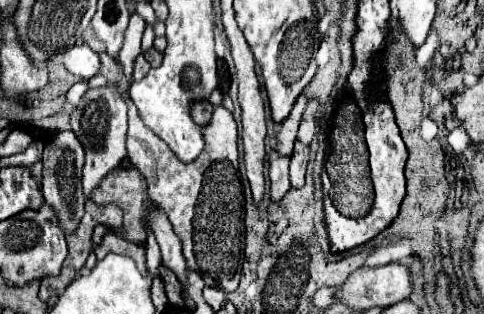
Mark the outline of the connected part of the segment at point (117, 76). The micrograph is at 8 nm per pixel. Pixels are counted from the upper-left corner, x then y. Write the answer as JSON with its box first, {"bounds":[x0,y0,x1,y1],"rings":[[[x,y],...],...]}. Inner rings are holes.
{"bounds":[87,54,125,88],"rings":[[[99,54],[99,58],[101,58],[101,70],[97,76],[87,80],[89,88],[105,86],[109,82],[121,82],[121,86],[125,86],[125,76],[123,76],[123,70],[119,68],[119,64],[113,62],[113,58],[109,58],[107,54]]]}

